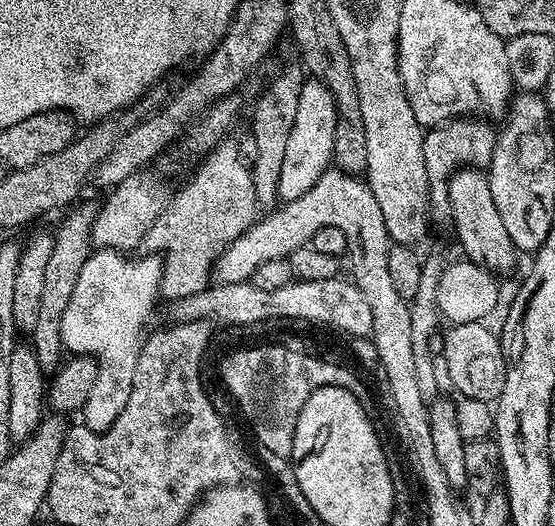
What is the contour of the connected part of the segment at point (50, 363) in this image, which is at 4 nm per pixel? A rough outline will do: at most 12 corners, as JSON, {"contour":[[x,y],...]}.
{"contour":[[71,206],[53,232],[36,326],[43,371],[64,363],[60,325],[92,253],[98,207]]}

